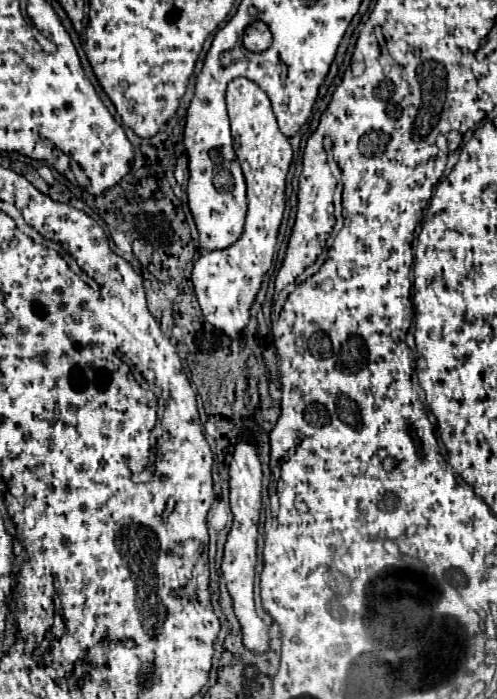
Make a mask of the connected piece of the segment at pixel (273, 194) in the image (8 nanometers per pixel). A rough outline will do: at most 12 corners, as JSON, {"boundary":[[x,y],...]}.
{"boundary":[[227,86],[243,236],[205,252],[205,320],[239,340],[271,268],[293,158],[267,94]]}

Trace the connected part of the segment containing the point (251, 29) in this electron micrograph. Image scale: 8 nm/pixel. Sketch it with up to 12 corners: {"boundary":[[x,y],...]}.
{"boundary":[[263,22],[245,28],[243,46],[263,52],[271,46],[271,32]]}

